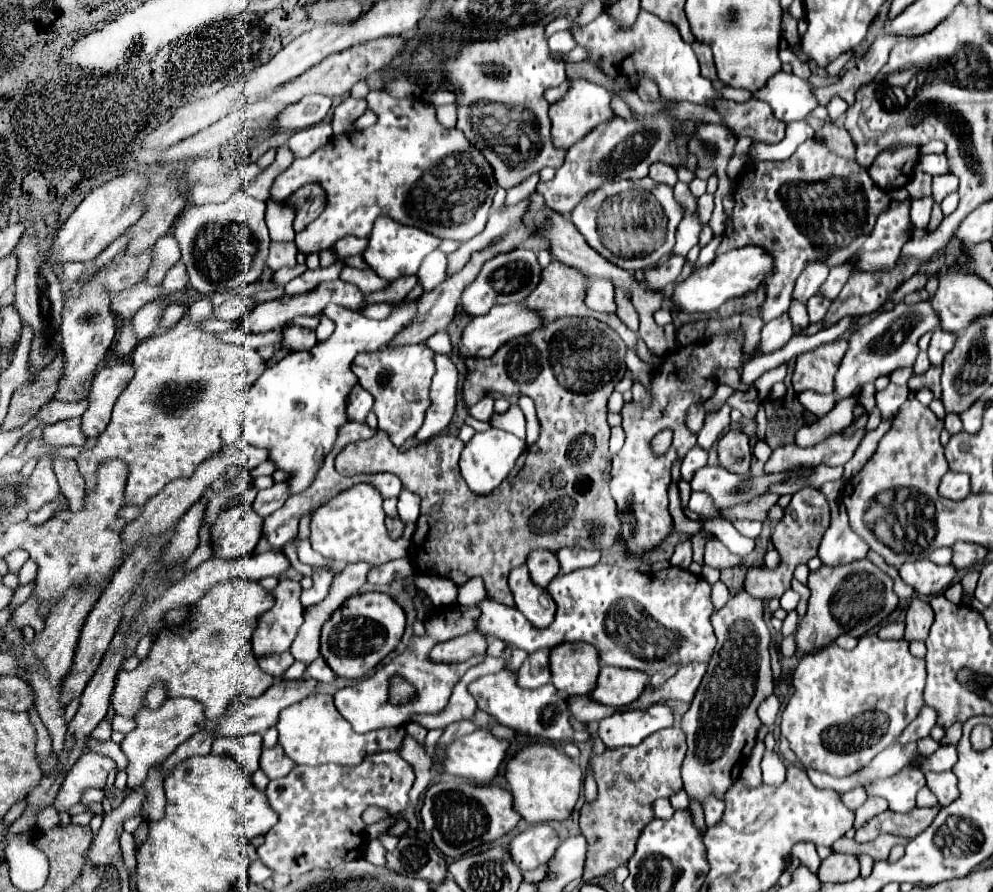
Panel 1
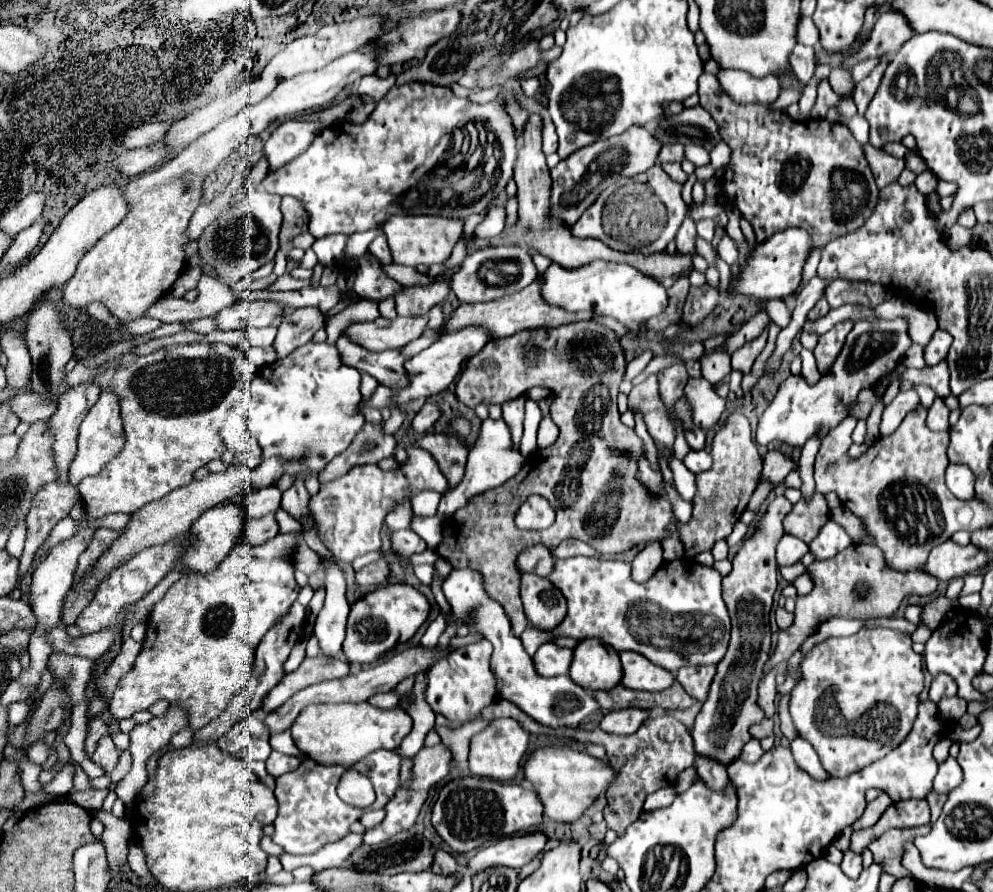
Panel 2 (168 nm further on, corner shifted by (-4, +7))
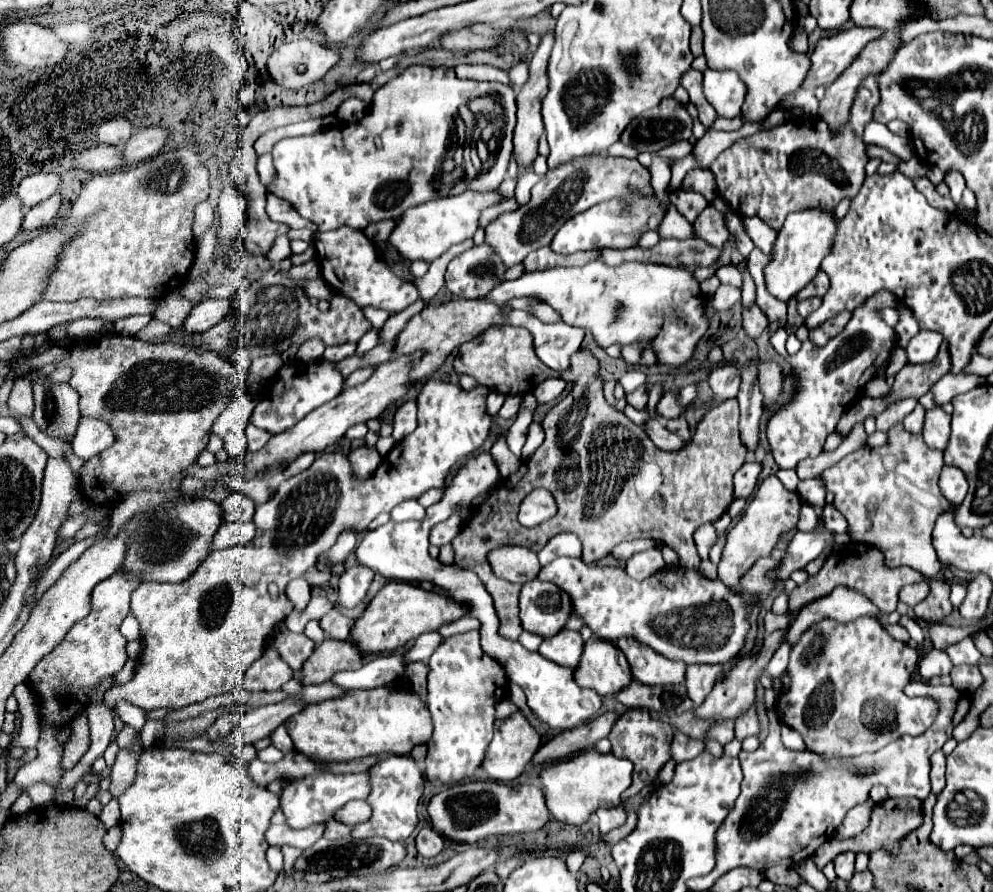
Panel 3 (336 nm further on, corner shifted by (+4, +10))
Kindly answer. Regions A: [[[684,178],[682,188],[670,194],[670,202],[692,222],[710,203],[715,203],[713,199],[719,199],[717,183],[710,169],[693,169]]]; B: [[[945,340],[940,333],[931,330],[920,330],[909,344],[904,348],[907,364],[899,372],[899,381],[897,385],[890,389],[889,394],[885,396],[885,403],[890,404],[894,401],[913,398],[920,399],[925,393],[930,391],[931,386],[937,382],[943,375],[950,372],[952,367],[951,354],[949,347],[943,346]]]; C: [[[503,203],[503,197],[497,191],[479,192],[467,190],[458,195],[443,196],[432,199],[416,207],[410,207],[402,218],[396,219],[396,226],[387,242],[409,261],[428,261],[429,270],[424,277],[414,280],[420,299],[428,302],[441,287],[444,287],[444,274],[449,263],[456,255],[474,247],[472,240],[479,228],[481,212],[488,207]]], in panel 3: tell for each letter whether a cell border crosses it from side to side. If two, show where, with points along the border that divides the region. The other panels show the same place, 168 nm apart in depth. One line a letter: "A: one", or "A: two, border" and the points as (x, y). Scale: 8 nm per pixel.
A: two, border (681, 188), (700, 192), (710, 202)
B: two, border (943, 346), (930, 360), (907, 364)
C: two, border (471, 239), (467, 238), (456, 242), (430, 263)

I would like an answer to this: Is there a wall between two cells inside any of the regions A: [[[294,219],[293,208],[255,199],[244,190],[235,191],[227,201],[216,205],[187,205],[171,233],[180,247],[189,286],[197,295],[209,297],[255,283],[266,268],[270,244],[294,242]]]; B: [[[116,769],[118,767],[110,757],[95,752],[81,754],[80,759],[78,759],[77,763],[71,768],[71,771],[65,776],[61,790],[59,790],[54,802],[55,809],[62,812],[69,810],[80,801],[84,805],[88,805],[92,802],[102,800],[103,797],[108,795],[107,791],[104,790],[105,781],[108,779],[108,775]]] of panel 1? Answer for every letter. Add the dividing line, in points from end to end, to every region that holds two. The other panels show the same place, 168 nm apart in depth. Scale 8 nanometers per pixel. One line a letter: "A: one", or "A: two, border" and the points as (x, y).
A: two, border (267, 202), (264, 220), (272, 241)
B: two, border (103, 788), (95, 786), (85, 788), (81, 792), (80, 800)

